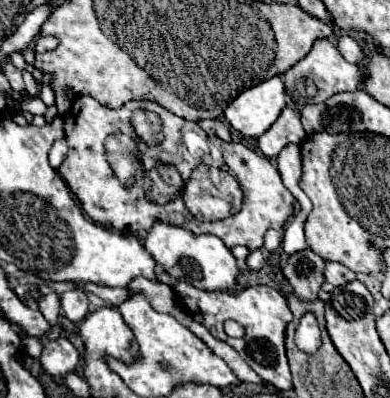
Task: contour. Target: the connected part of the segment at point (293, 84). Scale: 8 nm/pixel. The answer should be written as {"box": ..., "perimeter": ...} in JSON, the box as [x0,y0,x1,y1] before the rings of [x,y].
{"box":[284,39,364,109],"perimeter":[[[330,39],[314,41],[312,51],[302,61],[298,61],[292,69],[288,69],[284,73],[286,93],[290,93],[290,97],[298,109],[304,107],[304,101],[308,105],[314,105],[314,103],[324,103],[328,97],[332,97],[336,93],[356,91],[362,85],[362,81],[364,81],[364,67],[344,61],[344,57],[340,55],[340,51],[336,49],[336,45]]]}

